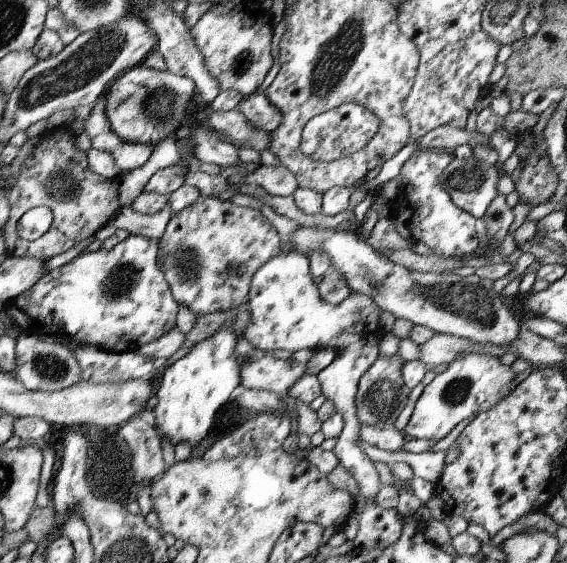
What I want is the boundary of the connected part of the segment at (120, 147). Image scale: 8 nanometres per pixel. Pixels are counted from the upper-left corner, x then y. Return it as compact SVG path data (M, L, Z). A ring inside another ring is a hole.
M98 97L96 105L90 109L90 117L84 121L84 133L90 139L90 145L98 151L106 151L110 153L114 165L122 171L128 173L132 169L138 169L146 163L146 159L150 157L150 153L154 151L154 145L128 145L124 141L120 141L108 121L106 121L106 99Z

